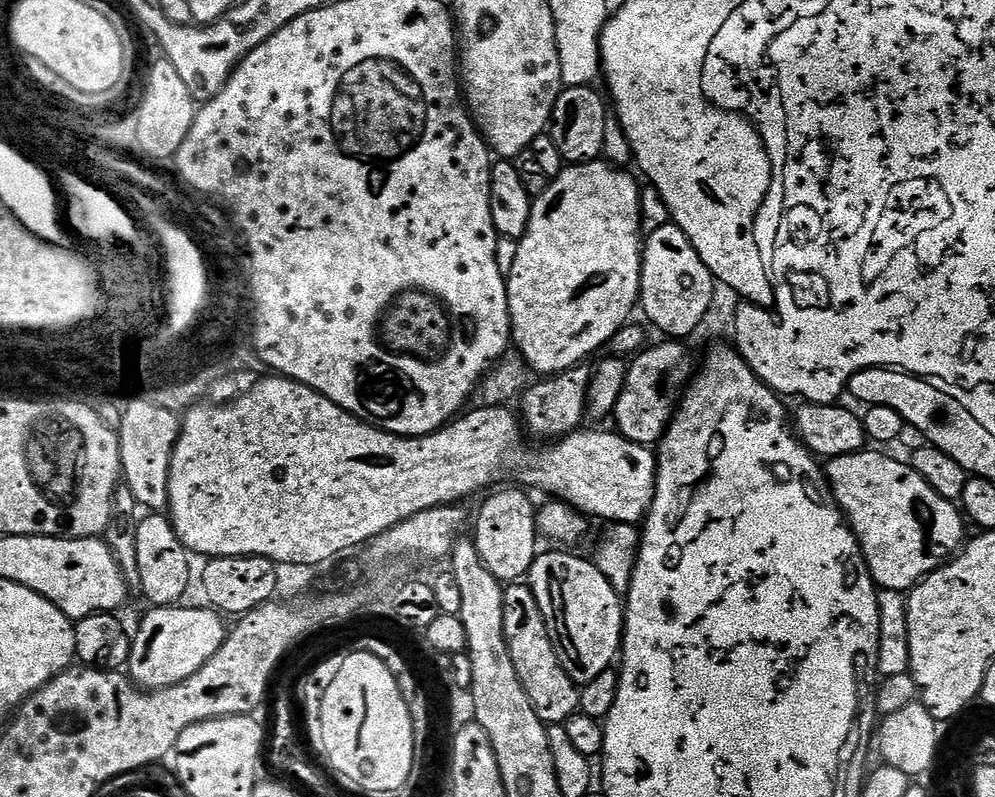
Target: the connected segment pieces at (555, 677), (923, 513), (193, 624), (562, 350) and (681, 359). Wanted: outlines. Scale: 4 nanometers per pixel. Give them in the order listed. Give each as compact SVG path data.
M512 582L505 587L504 629L510 658L514 658L514 670L518 670L522 690L526 690L530 706L534 706L534 714L538 714L546 726L565 724L573 714L580 711L580 688L570 678L570 674L566 674L548 633L546 618L538 606L538 598L534 598L527 583Z
M865 450L831 457L826 464L826 475L832 498L856 535L856 541L860 543L860 550L864 553L864 560L868 563L872 579L881 589L907 593L925 576L941 568L961 551L966 540L966 520L961 509L953 501L942 498L942 494L935 492L912 469L911 464L894 462L875 450Z
M153 607L144 616L140 629L132 636L132 649L126 665L133 684L144 690L169 688L202 670L222 646L226 635L225 617L211 607Z
M601 158L591 160L589 164L569 164L564 171L549 183L548 188L540 196L535 197L532 213L530 214L530 226L526 234L515 245L516 257L512 260L512 269L507 269L506 283L508 286L508 309L512 315L511 343L520 352L522 358L533 373L547 378L555 376L558 372L564 372L568 368L574 368L585 363L584 360L591 352L596 352L600 347L607 345L613 334L625 324L629 323L632 311L637 311L640 298L640 267L644 257L644 240L640 231L640 190L641 181L628 173L620 166L613 166L607 160Z
M664 343L668 344L645 347L639 354L633 355L628 364L626 386L622 386L622 398L618 398L614 413L614 428L630 442L659 445L676 414L678 401L694 375L692 356L684 345L687 343Z

